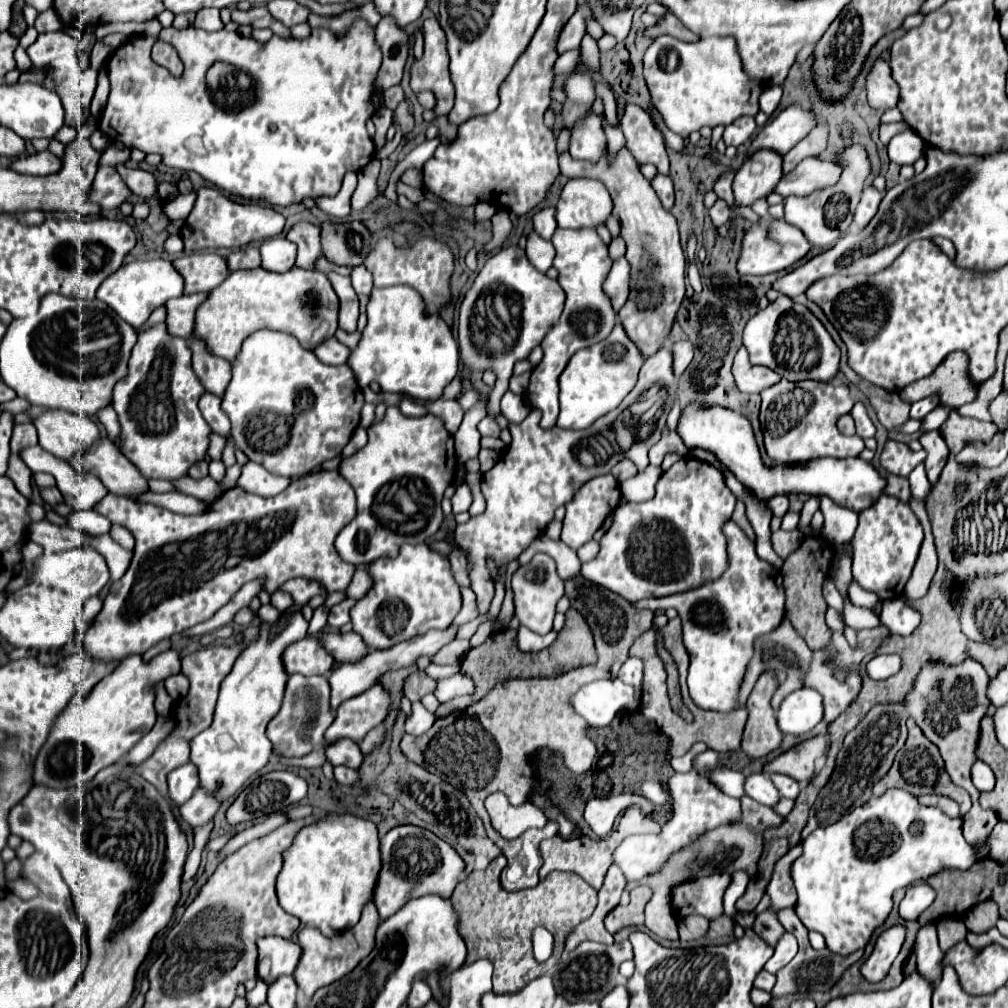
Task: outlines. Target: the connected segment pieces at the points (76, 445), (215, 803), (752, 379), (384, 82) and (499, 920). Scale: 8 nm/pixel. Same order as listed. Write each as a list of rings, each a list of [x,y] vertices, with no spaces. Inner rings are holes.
[[[46,411],[44,415],[34,419],[34,425],[38,429],[38,439],[40,439],[40,447],[46,449],[48,453],[64,459],[64,461],[72,461],[76,455],[80,455],[80,449],[90,449],[94,443],[100,441],[100,429],[98,425],[84,415],[78,413],[70,413],[70,411]]]
[[[198,787],[194,791],[194,795],[180,807],[180,815],[192,825],[198,827],[206,821],[210,821],[214,817],[214,813],[218,811],[220,801],[214,795],[208,795],[202,787]]]
[[[746,347],[738,349],[732,365],[732,374],[738,389],[744,393],[760,393],[762,389],[771,387],[780,381],[780,375],[774,373],[772,369],[752,365],[748,359]]]
[[[382,17],[376,27],[376,45],[382,51],[382,65],[374,81],[376,91],[386,91],[400,83],[408,57],[408,41],[410,35],[406,31],[402,31],[390,17]]]
[[[498,855],[484,871],[472,871],[452,893],[452,903],[460,917],[460,935],[464,937],[466,945],[474,945],[474,949],[468,951],[466,963],[474,963],[478,959],[492,961],[492,991],[500,995],[524,989],[532,979],[544,975],[550,967],[556,965],[556,961],[560,961],[568,933],[594,913],[598,895],[598,891],[590,887],[580,875],[562,871],[550,873],[534,889],[512,893],[500,885],[502,867],[506,867],[506,857]],[[538,925],[546,927],[556,941],[554,953],[546,963],[536,963],[532,955],[532,931]]]

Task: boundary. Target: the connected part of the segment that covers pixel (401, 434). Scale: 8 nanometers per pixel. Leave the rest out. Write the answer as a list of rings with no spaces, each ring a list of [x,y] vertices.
[[[392,405],[386,409],[384,417],[378,423],[368,427],[366,447],[354,453],[352,457],[344,459],[338,471],[342,477],[346,477],[346,481],[356,491],[358,513],[352,519],[352,523],[348,523],[340,531],[336,539],[336,549],[344,557],[344,561],[354,565],[364,565],[384,555],[388,557],[396,555],[402,543],[412,543],[412,545],[424,543],[430,535],[434,535],[440,529],[444,519],[440,501],[446,487],[452,485],[456,471],[454,441],[440,417],[430,413],[424,417],[406,417],[400,413],[396,405]]]

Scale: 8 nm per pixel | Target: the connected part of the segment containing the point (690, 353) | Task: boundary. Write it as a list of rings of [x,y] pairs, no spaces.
[[[678,341],[672,345],[672,351],[674,351],[674,373],[676,377],[680,377],[694,357],[694,345],[690,341]]]

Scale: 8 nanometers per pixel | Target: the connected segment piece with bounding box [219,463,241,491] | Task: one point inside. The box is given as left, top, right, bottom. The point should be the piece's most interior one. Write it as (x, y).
(233, 473)

